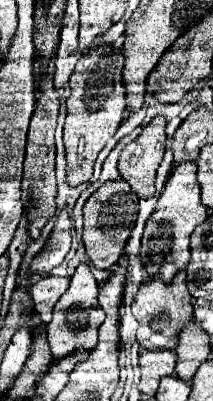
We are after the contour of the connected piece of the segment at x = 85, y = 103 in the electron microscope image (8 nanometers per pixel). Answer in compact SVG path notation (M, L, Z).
M88 51L80 57L70 77L70 97L66 99L66 123L64 123L64 147L66 147L66 181L70 187L86 183L92 177L92 167L98 153L108 139L120 127L124 117L124 87L122 87L124 57L120 51Z

